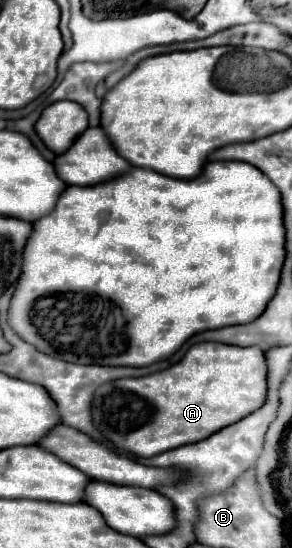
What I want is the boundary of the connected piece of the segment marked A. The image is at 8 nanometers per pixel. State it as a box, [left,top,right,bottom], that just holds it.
[92,343,266,457]

